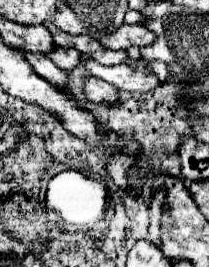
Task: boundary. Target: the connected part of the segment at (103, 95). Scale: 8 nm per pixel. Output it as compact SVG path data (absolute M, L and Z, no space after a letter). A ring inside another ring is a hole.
M89 77L85 87L83 87L83 95L87 97L87 101L91 103L105 103L105 105L115 105L119 101L119 89L107 81L101 81L97 77Z

